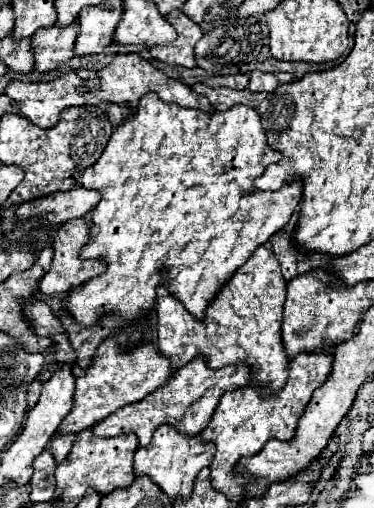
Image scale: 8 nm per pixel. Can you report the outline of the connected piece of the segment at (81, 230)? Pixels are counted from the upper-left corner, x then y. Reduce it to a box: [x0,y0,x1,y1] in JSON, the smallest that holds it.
[39,220,105,296]

